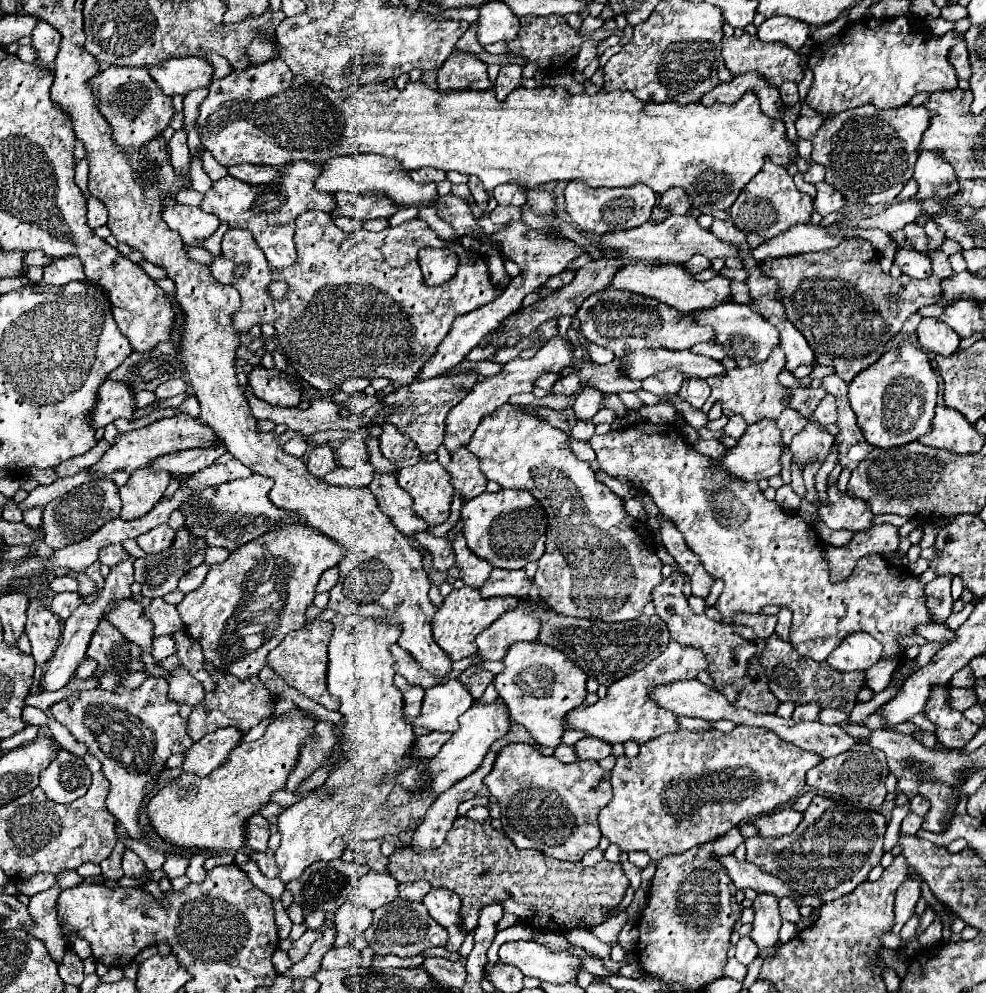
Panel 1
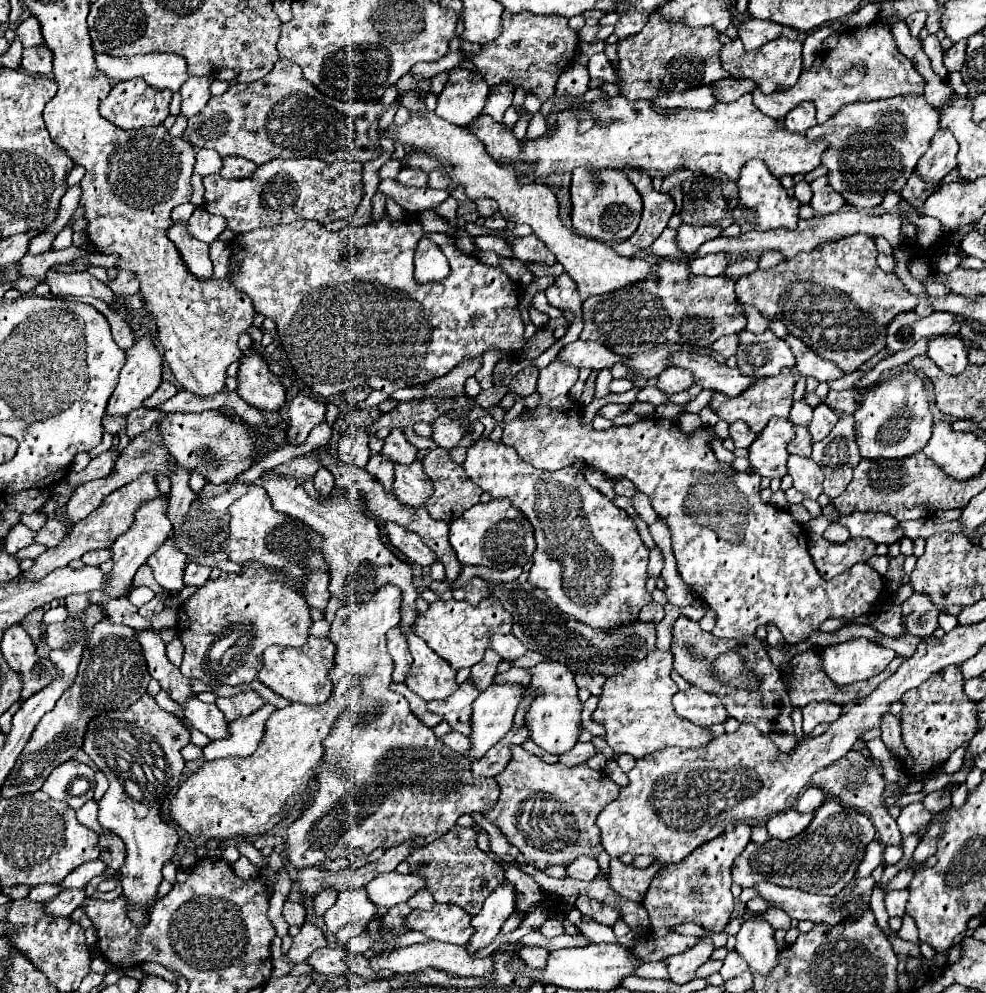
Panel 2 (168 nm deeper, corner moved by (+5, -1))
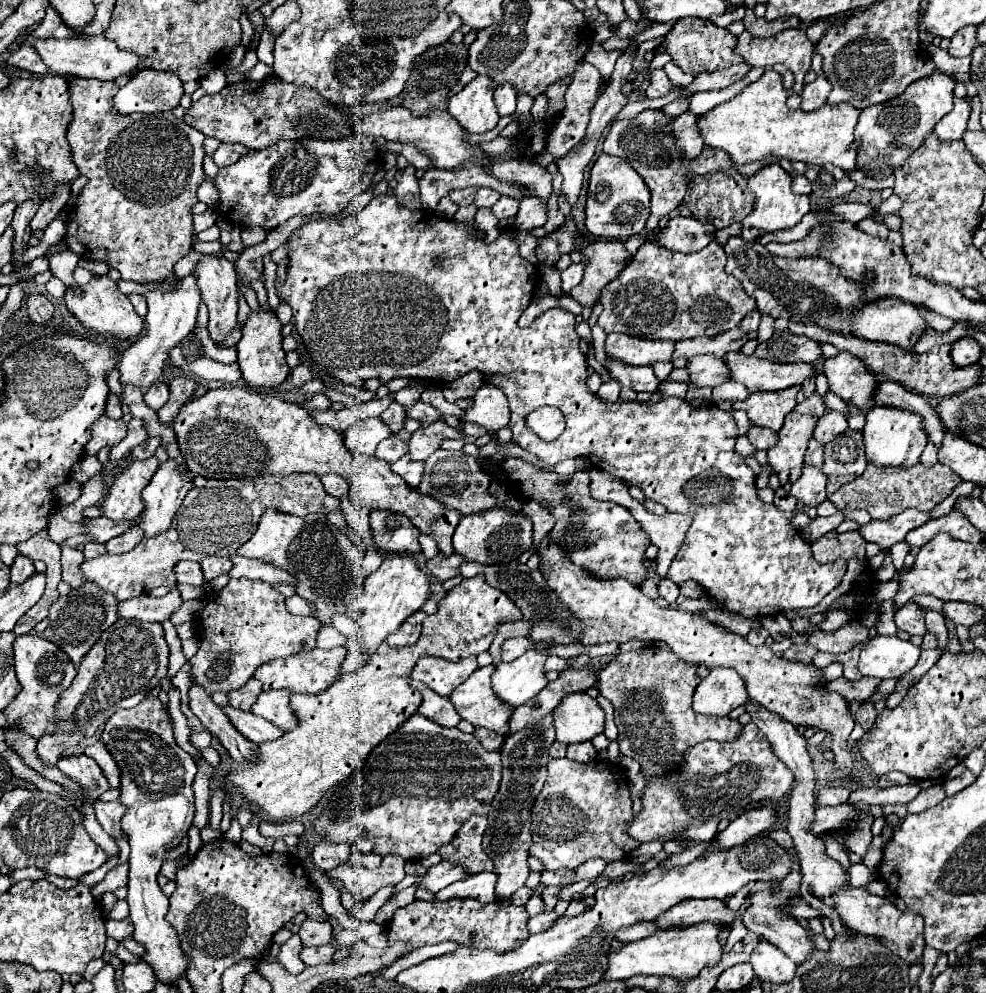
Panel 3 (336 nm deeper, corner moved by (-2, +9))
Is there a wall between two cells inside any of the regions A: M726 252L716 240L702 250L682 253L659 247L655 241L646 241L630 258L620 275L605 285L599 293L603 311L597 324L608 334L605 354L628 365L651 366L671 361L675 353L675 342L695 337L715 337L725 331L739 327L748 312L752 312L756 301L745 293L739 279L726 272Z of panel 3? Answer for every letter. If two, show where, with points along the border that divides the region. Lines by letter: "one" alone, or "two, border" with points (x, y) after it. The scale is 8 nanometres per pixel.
A: two, border (608, 334), (610, 332), (624, 332), (632, 336), (670, 339), (674, 342)

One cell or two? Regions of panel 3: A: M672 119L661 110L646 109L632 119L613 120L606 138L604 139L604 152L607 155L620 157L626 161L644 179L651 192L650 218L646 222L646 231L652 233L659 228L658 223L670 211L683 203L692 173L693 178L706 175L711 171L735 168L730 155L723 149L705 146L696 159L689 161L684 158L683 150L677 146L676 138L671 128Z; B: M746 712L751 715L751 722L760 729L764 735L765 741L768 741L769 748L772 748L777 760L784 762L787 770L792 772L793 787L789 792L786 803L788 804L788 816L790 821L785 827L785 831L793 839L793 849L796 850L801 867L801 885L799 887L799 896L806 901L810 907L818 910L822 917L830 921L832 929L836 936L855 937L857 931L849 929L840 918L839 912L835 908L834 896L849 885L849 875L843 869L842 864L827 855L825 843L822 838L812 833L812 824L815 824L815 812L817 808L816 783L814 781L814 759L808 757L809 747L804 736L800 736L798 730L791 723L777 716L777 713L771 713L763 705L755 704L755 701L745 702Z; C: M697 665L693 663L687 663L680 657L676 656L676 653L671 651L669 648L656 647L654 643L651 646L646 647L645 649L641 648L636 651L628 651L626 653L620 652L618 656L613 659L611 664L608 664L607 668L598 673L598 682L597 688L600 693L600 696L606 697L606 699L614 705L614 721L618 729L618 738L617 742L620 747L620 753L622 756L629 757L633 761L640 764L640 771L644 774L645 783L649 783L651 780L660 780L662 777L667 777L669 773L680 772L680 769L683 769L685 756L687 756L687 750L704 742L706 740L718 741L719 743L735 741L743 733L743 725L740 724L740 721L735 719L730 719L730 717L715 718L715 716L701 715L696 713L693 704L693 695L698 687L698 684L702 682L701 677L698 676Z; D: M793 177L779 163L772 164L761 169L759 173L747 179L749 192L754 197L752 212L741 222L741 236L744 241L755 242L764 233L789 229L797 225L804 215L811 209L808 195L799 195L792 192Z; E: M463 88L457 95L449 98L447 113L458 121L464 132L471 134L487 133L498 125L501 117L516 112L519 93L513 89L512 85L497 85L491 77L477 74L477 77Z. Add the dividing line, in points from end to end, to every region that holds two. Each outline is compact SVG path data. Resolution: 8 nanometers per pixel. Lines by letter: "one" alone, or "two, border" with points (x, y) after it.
A: one
B: one
C: one
D: one
E: two, border (497, 85), (493, 90), (492, 98), (495, 109), (501, 116)

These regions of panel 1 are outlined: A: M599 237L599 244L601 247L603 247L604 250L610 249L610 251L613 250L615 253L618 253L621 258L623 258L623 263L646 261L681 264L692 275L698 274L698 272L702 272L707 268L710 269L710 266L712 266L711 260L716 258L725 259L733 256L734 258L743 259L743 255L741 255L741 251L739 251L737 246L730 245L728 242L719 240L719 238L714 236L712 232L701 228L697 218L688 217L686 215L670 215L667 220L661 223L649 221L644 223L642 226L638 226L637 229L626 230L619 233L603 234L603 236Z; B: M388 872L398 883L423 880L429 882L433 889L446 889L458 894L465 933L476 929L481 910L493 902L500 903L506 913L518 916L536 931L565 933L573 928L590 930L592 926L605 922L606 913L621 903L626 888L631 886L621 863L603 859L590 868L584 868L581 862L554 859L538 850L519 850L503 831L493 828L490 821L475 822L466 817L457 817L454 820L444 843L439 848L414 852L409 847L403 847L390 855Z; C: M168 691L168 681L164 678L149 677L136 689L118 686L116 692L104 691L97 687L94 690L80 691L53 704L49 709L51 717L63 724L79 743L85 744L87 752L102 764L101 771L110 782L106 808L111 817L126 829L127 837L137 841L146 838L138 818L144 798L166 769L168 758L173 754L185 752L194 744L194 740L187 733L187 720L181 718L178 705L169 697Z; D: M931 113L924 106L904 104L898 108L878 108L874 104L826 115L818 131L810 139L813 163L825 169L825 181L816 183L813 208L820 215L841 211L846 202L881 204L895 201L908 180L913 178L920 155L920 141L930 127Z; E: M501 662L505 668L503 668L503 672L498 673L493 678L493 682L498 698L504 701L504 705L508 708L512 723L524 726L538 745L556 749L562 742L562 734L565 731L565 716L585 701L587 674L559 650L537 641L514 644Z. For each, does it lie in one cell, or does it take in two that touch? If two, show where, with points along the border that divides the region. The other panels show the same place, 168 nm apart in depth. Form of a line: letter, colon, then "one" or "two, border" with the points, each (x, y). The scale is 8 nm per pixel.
A: two, border (710, 261), (703, 255), (694, 254), (683, 265)
B: one
C: one
D: two, border (825, 181), (837, 190), (847, 201)
E: one

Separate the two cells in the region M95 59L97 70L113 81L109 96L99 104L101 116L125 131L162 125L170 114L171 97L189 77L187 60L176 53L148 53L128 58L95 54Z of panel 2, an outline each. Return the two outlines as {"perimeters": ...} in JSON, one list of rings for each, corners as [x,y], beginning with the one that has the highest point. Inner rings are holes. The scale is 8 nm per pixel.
{"perimeters":[[[[148,53],[128,58],[95,54],[97,70],[113,82],[140,78],[157,91],[179,92],[189,72],[187,60],[176,53]]],[[[140,78],[121,80],[113,82],[109,96],[99,104],[99,111],[103,118],[125,131],[162,125],[170,114],[169,105],[173,94],[168,90],[157,91]]]]}

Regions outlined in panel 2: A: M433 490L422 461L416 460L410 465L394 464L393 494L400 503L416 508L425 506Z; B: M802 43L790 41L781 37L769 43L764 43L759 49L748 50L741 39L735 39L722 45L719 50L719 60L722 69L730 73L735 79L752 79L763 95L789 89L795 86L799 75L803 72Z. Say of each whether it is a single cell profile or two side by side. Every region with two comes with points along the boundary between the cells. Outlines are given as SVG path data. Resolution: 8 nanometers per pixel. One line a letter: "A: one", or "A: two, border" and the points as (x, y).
A: one
B: one

